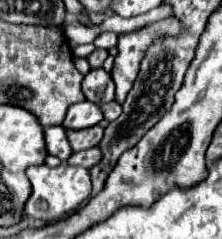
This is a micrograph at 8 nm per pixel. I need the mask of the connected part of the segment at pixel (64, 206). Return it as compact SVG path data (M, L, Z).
M60 163L58 167L50 169L46 165L40 165L40 167L30 167L26 173L28 173L28 179L32 183L32 195L26 203L24 213L28 217L34 217L34 219L44 219L44 221L60 219L66 213L74 211L92 193L90 173L84 167L72 167L68 163Z

